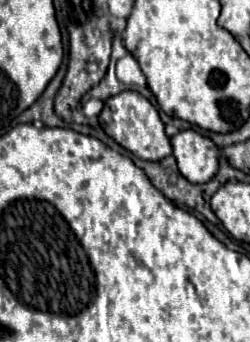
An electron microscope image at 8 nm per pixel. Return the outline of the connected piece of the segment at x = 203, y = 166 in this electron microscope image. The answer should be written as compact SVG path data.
M186 129L172 137L180 173L190 183L206 183L218 173L218 145L206 135Z

